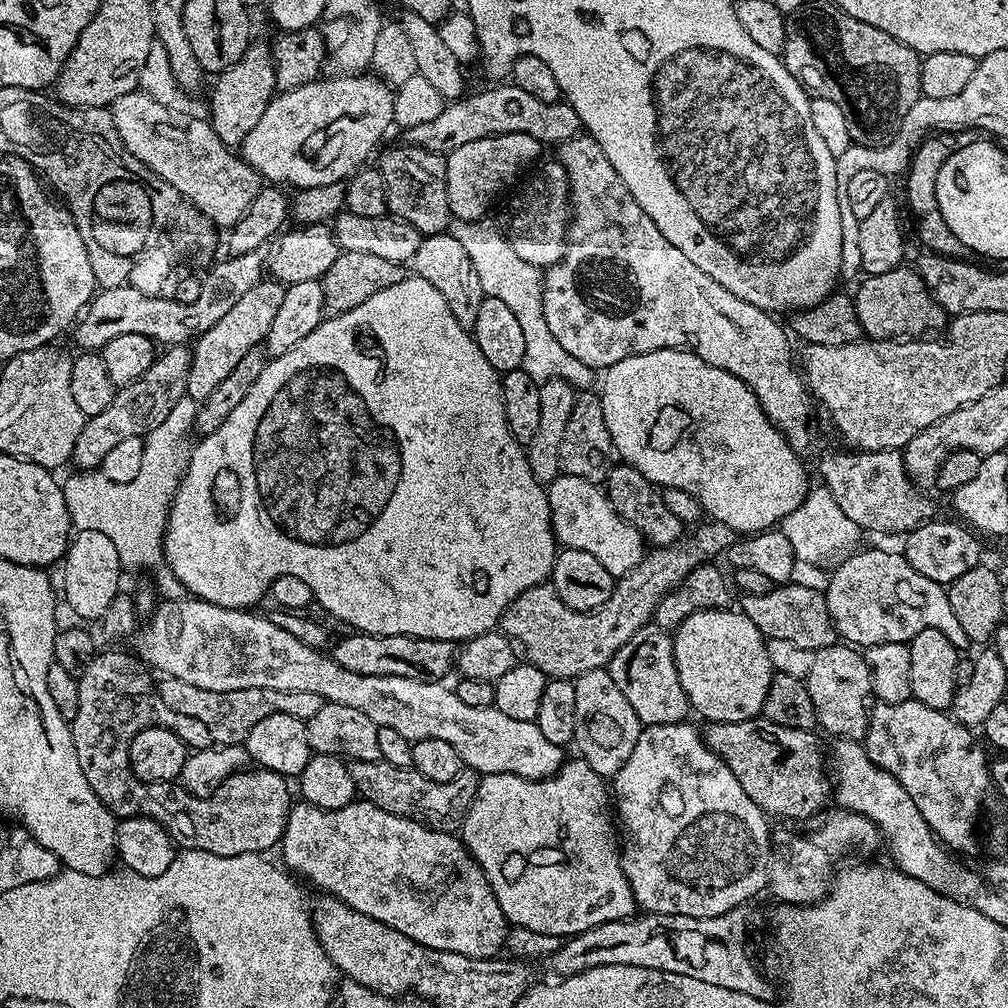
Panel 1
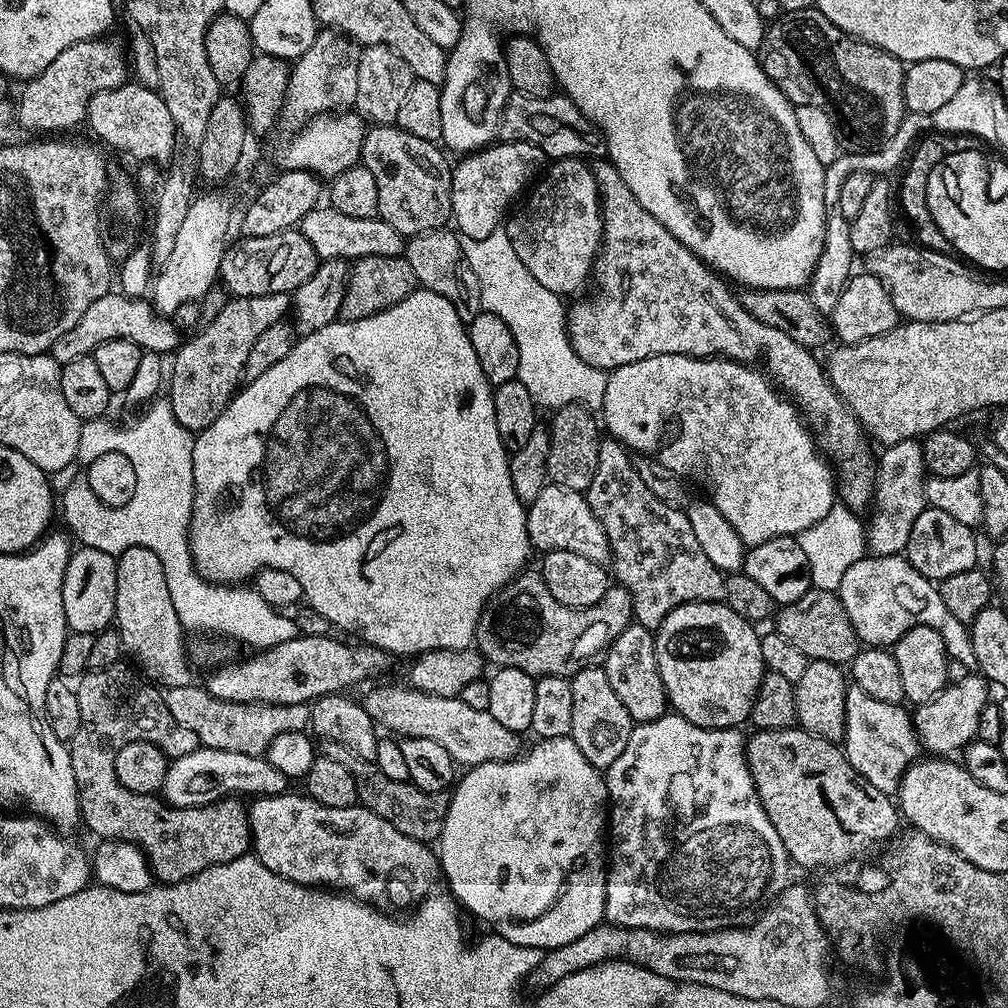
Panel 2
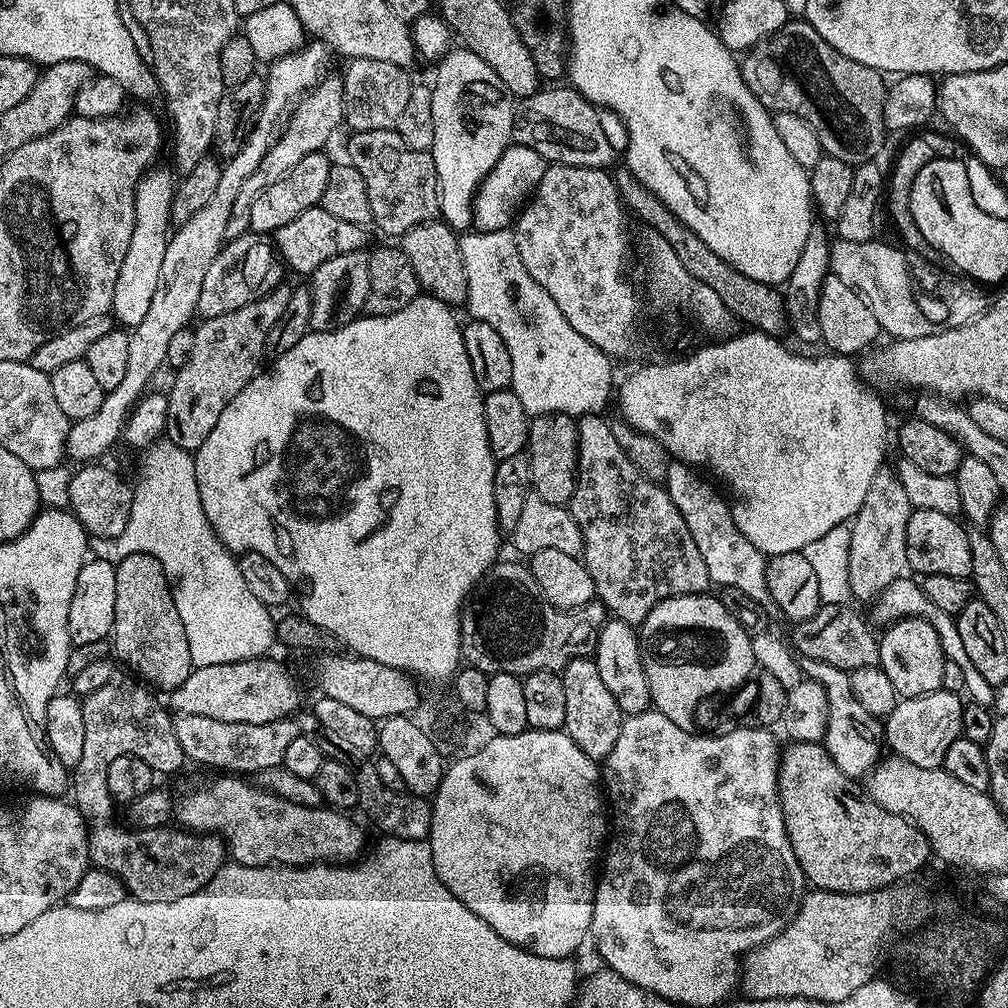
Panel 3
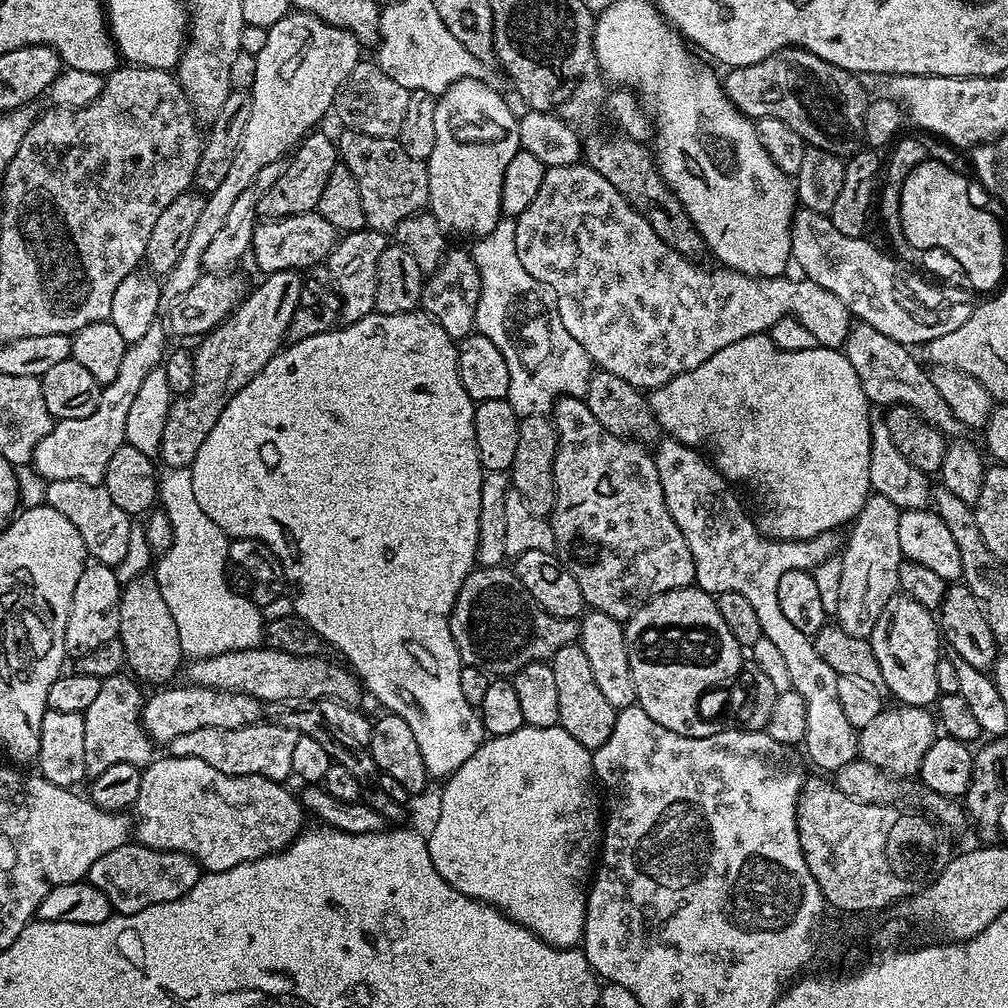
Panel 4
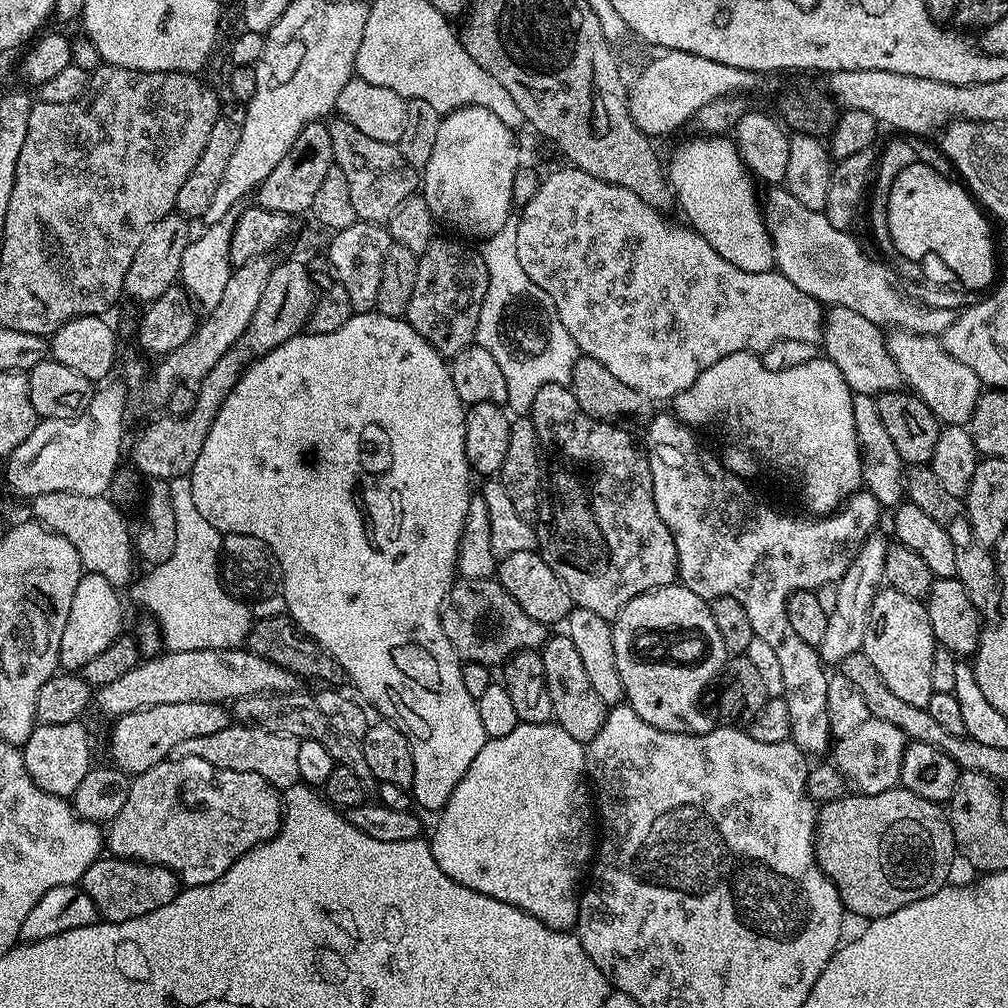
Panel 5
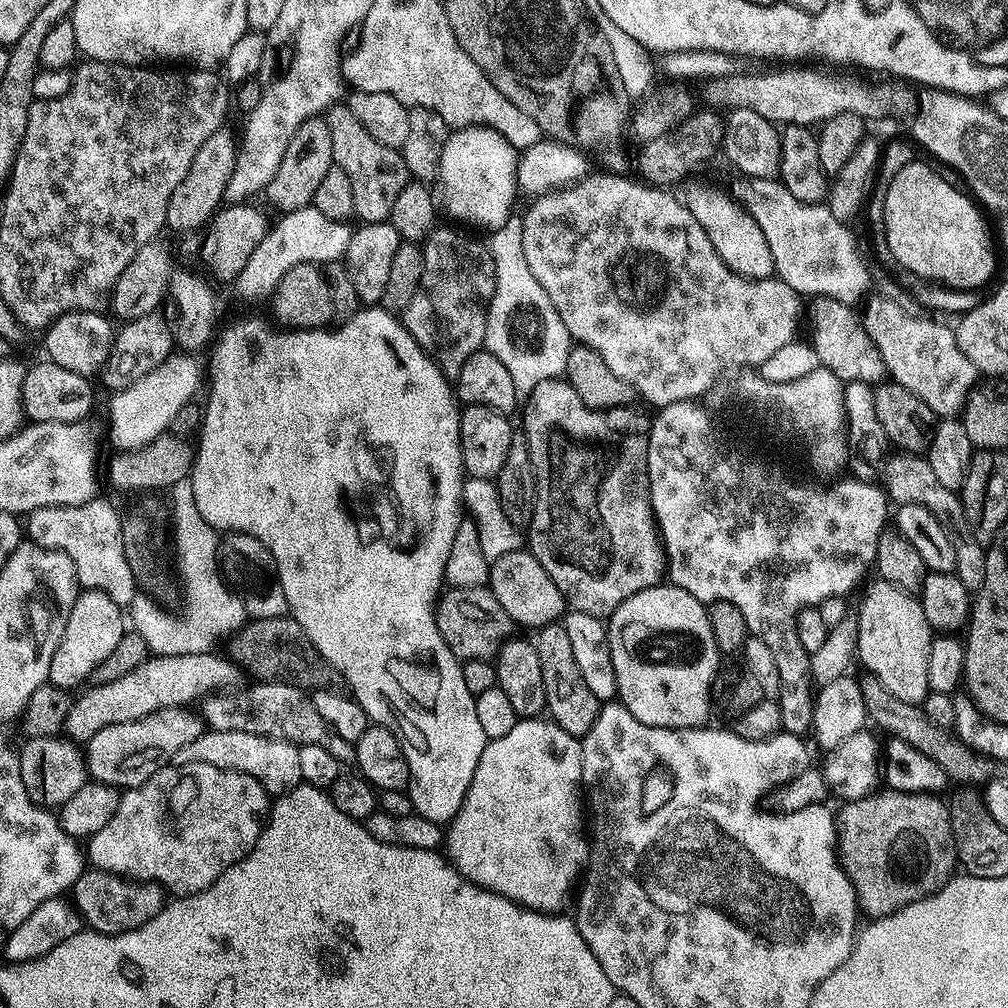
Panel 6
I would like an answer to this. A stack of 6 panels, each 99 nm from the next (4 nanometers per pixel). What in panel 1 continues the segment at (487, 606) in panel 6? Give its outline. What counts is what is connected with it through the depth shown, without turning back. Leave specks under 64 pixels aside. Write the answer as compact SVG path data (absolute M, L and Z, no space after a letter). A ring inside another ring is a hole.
M715 522L701 523L693 532L696 532L693 536L688 534L675 542L653 547L656 549L653 552L651 549L645 555L644 561L635 570L616 580L616 589L613 590L612 597L601 608L597 608L595 612L570 610L570 606L566 606L558 599L551 583L545 582L536 588L526 590L516 600L512 601L504 609L504 615L500 617L499 627L509 640L518 645L523 659L527 663L533 664L538 670L542 670L545 676L549 678L575 678L582 675L583 672L589 672L595 668L607 668L611 664L614 654L618 650L622 650L622 646L626 646L626 642L630 642L630 638L634 638L634 634L638 634L638 630L642 630L647 624L653 623L660 599L667 592L675 590L694 569L715 561L717 559L715 556L719 552L721 555L727 550L734 539L734 533L730 526Z

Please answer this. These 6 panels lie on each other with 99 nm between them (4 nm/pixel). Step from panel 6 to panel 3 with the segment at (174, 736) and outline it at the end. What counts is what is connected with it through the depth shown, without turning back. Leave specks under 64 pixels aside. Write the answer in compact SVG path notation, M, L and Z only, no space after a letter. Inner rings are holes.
M261 658L226 662L218 666L193 667L186 682L170 692L171 711L182 716L202 714L202 718L218 718L218 722L247 724L289 719L301 707L300 684L292 677L292 672L286 665L272 659Z

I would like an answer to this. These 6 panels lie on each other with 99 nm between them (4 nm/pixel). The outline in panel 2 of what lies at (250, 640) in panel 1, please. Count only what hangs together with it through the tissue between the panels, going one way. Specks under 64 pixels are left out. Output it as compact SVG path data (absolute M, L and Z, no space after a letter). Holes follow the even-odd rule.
M405 686L405 688L376 688L368 697L363 697L362 703L381 729L389 728L392 731L389 733L400 738L406 736L431 738L432 741L439 742L445 750L450 750L452 759L460 766L471 766L491 760L512 760L522 752L521 737L517 733L506 730L506 726L501 726L499 722L494 722L488 710L474 710L457 697L438 697L432 693L420 692L416 688Z

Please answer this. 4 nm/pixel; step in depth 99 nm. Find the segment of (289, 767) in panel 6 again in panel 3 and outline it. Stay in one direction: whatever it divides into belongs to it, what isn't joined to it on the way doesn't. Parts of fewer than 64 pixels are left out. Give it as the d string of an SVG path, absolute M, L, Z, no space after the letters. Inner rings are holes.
M202 714L177 715L173 719L173 728L177 732L178 743L185 757L196 764L220 768L225 773L237 771L236 763L241 760L251 770L263 770L270 766L283 764L290 742L300 735L300 727L295 719L289 718L278 722L247 724L246 722L218 722L218 718L202 718Z

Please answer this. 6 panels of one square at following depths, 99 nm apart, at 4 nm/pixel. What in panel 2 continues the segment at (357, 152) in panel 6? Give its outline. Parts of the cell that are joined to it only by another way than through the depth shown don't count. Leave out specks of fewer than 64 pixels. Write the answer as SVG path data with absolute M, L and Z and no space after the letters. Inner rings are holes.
M391 124L369 127L360 147L359 163L370 170L378 186L380 219L390 222L405 238L445 227L452 218L453 165L447 158L443 147L426 138L414 138L414 134Z

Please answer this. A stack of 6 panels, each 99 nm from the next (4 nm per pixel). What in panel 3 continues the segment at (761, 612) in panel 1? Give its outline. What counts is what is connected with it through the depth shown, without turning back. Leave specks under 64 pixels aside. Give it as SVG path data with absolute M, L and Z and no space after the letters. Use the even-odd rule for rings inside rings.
M847 603L840 605L825 604L810 618L799 621L790 635L795 651L801 657L840 668L852 673L862 666L877 666L880 663L880 641L877 633L872 633L873 625L863 620Z

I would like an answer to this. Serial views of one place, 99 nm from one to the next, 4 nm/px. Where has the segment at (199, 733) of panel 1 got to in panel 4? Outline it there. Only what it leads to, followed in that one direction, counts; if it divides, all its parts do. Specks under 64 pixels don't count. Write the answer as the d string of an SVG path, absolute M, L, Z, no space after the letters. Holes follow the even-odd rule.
M120 673L112 675L110 678L101 681L99 692L94 698L91 706L82 713L85 727L85 775L95 778L102 770L106 770L109 766L114 766L120 761L129 761L138 769L145 769L152 763L156 750L151 737L145 731L143 726L143 706L145 702L144 693L138 688L139 683L129 675ZM129 842L118 846L114 850L110 850L106 854L102 854L102 858L98 858L98 862L94 862L94 866L90 866L86 880L98 890L102 890L102 894L106 894L106 898L112 904L113 913L121 916L129 916L130 914L138 914L138 910L142 910L146 906L154 906L162 902L170 902L188 895L188 891L199 882L202 875L202 869L192 857L182 854L181 852L159 852L153 848L148 848L139 842Z

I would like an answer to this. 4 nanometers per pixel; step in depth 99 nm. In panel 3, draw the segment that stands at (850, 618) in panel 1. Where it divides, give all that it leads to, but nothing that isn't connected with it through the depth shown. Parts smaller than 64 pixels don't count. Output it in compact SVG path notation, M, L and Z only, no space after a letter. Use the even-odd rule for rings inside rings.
M901 578L890 582L890 586L886 586L886 590L882 590L879 596L876 597L874 603L871 605L873 621L881 620L881 625L887 626L893 620L904 620L908 616L917 616L919 620L929 620L933 626L938 630L938 638L944 647L944 655L958 663L965 674L964 692L967 699L973 704L987 704L993 703L997 689L990 682L986 682L986 678L982 678L982 674L978 674L978 669L970 663L966 658L966 650L962 647L962 642L958 638L958 626L956 621L950 614L946 614L942 610L938 610L938 606L934 606L934 602L930 602L930 598L926 598L923 587L919 583L916 584L909 578Z

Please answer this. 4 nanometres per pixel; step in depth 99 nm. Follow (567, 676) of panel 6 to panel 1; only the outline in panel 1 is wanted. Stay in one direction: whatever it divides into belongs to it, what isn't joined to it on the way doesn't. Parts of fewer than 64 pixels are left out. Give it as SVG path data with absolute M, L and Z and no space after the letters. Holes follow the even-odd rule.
M595 668L575 677L574 695L578 702L574 718L575 747L580 747L579 755L598 775L615 777L616 772L626 766L626 758L630 758L634 745L638 742L642 727L638 714L634 714L634 706L626 702L626 694L618 690L607 668Z

